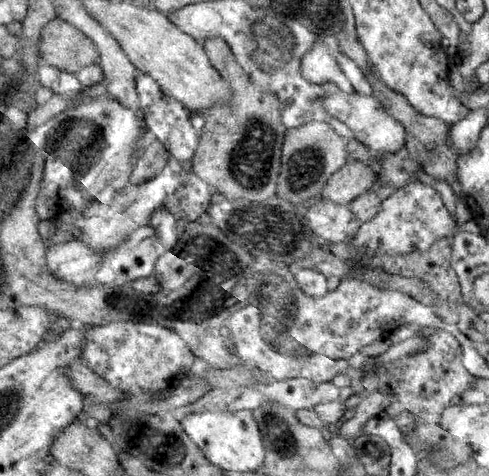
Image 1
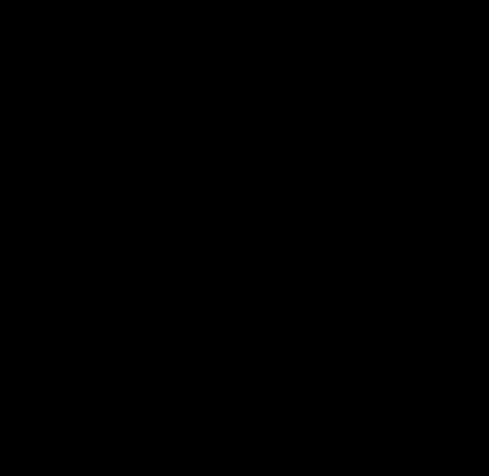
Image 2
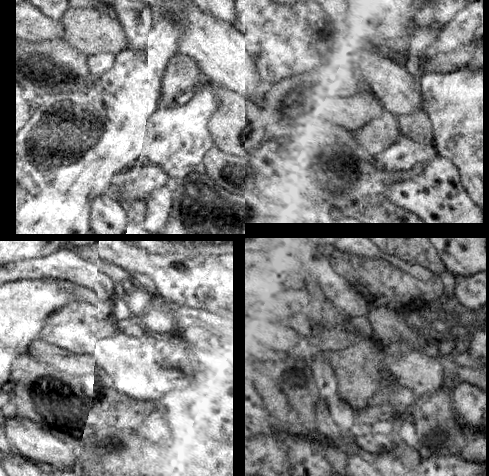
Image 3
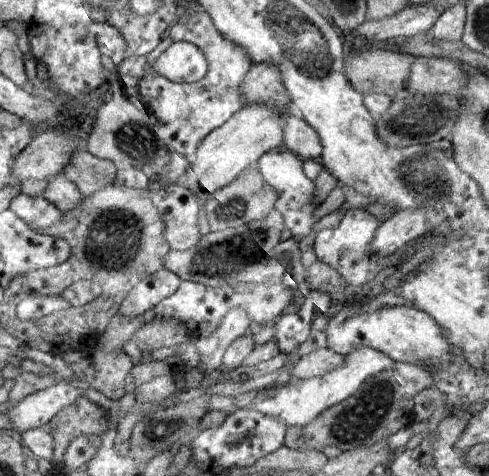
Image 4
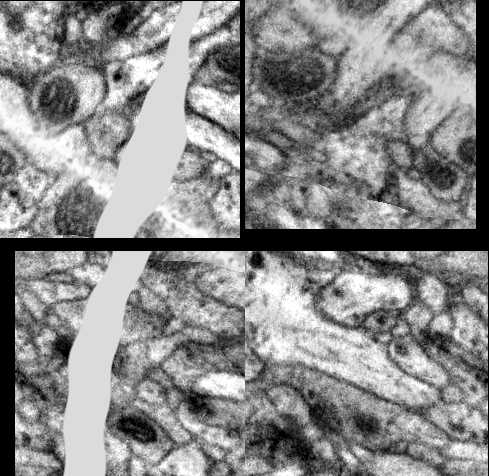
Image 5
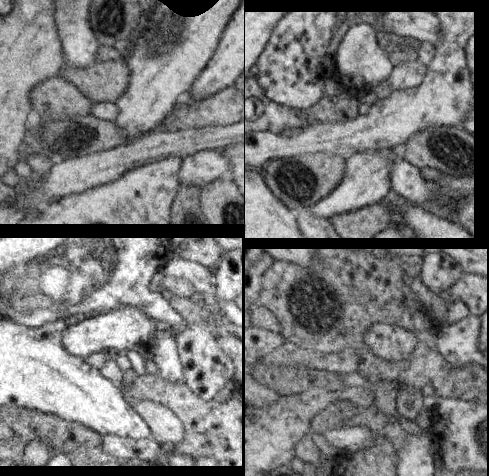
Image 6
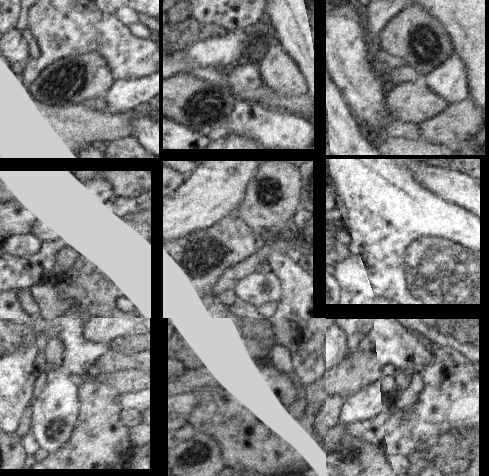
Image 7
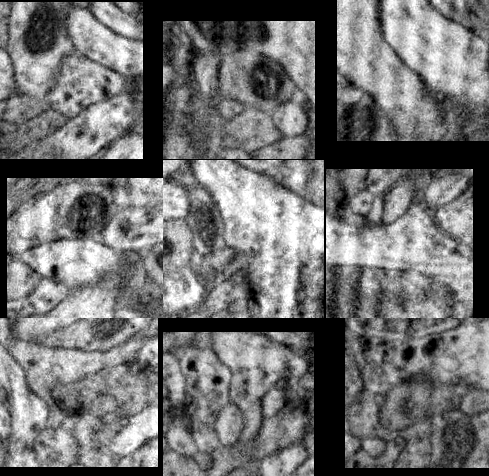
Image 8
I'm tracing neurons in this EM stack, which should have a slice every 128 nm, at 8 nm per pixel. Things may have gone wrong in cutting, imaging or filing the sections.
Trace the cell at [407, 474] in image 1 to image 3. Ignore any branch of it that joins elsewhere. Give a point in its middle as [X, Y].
[344, 415]

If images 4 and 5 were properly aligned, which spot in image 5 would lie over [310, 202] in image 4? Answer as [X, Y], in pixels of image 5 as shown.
[390, 145]

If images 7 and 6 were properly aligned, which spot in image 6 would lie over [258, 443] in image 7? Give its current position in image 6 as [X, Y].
[233, 452]

